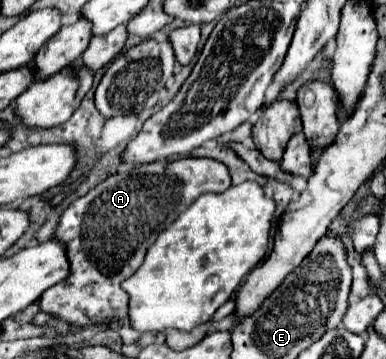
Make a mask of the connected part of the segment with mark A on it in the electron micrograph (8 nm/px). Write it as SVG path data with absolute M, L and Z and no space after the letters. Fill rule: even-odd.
M211 158L151 162L109 176L105 182L89 190L83 198L71 202L71 206L63 212L55 238L67 244L71 274L61 284L49 288L45 296L41 296L41 310L67 320L69 324L81 324L81 326L99 324L99 322L109 324L125 318L129 312L129 294L121 288L121 282L127 280L143 264L145 252L157 240L159 232L163 232L181 212L185 212L203 192L225 192L229 186L231 186L231 178L227 166Z

